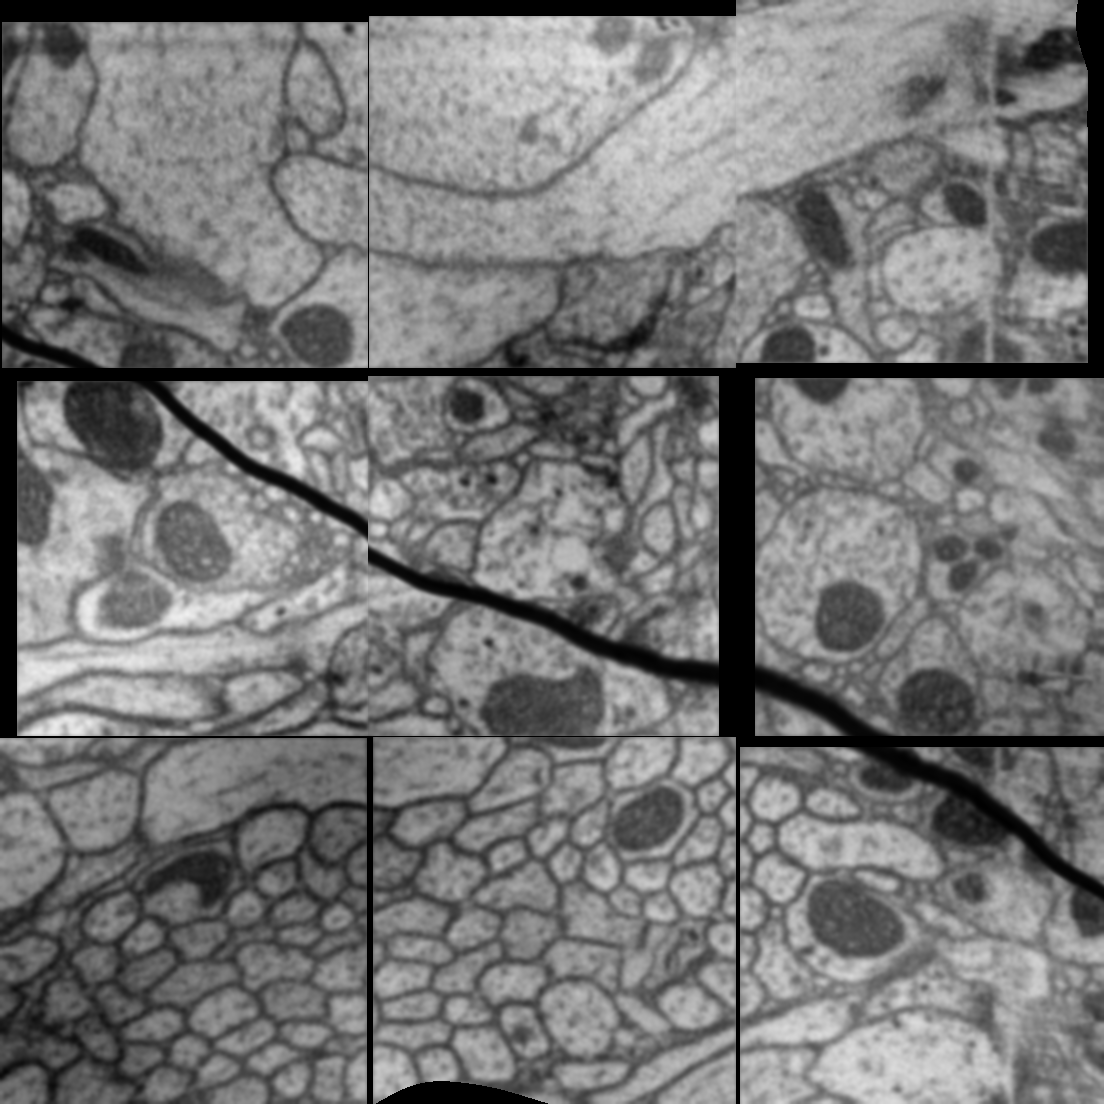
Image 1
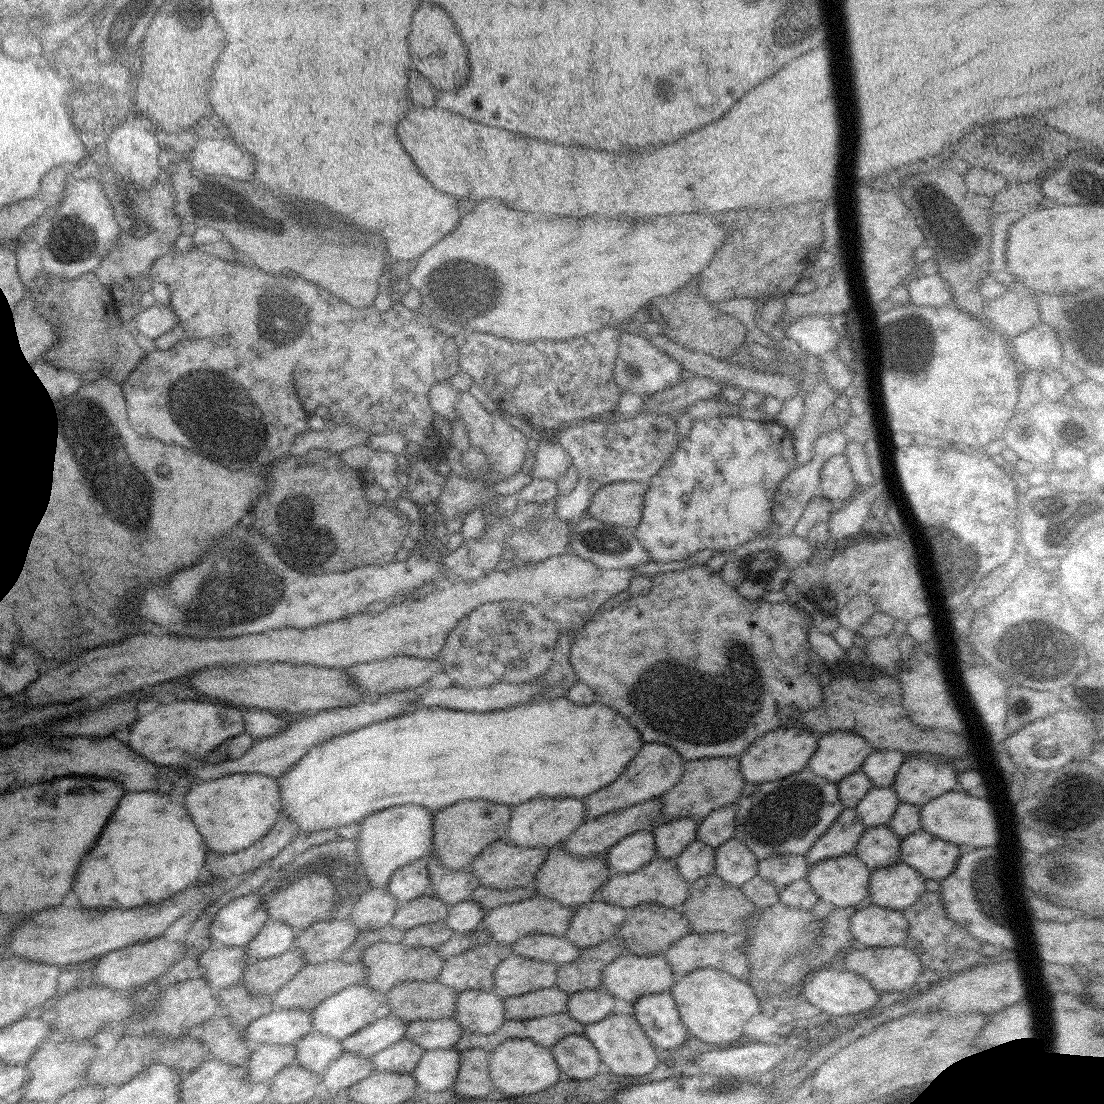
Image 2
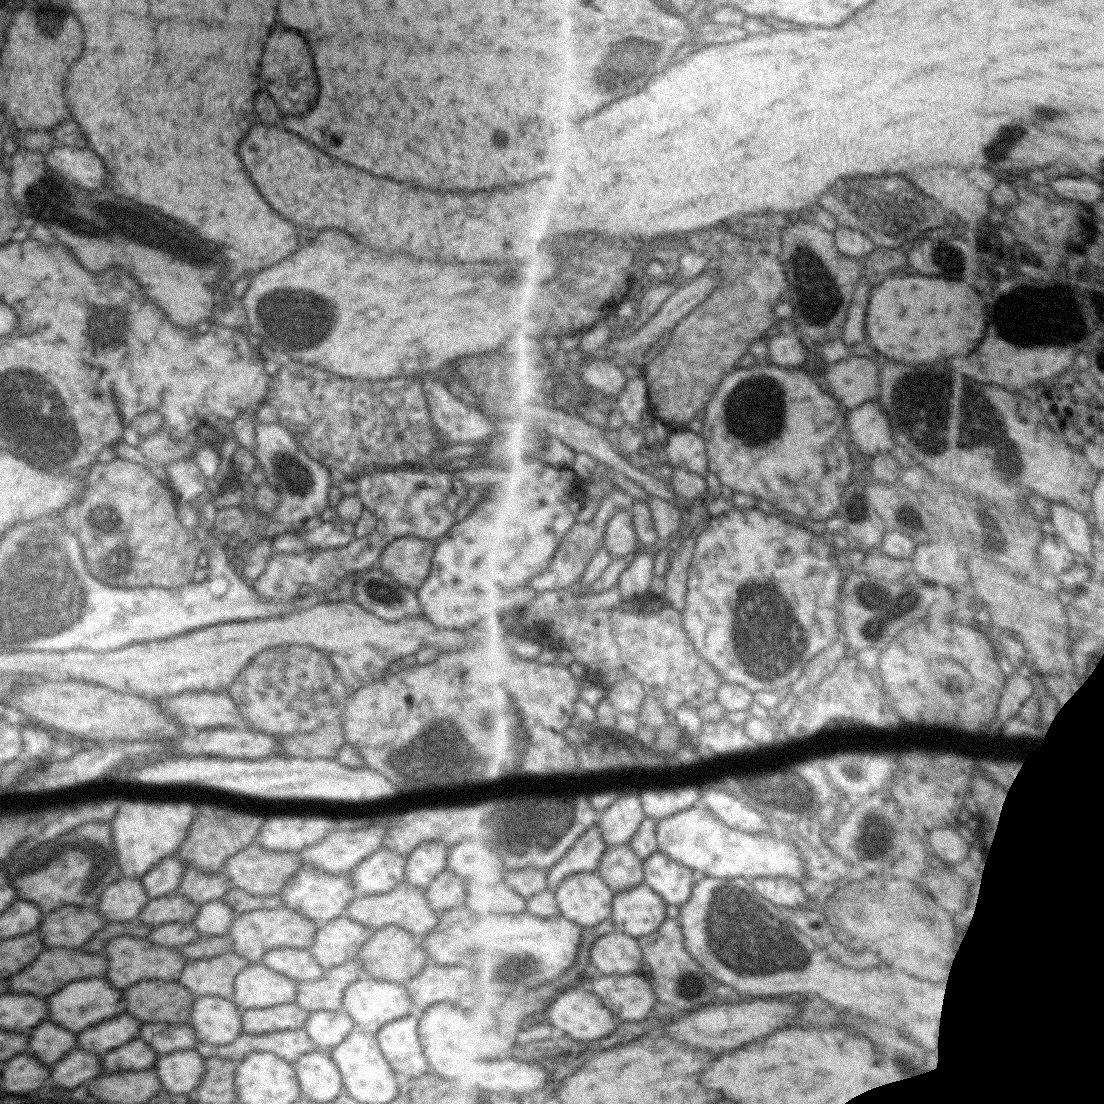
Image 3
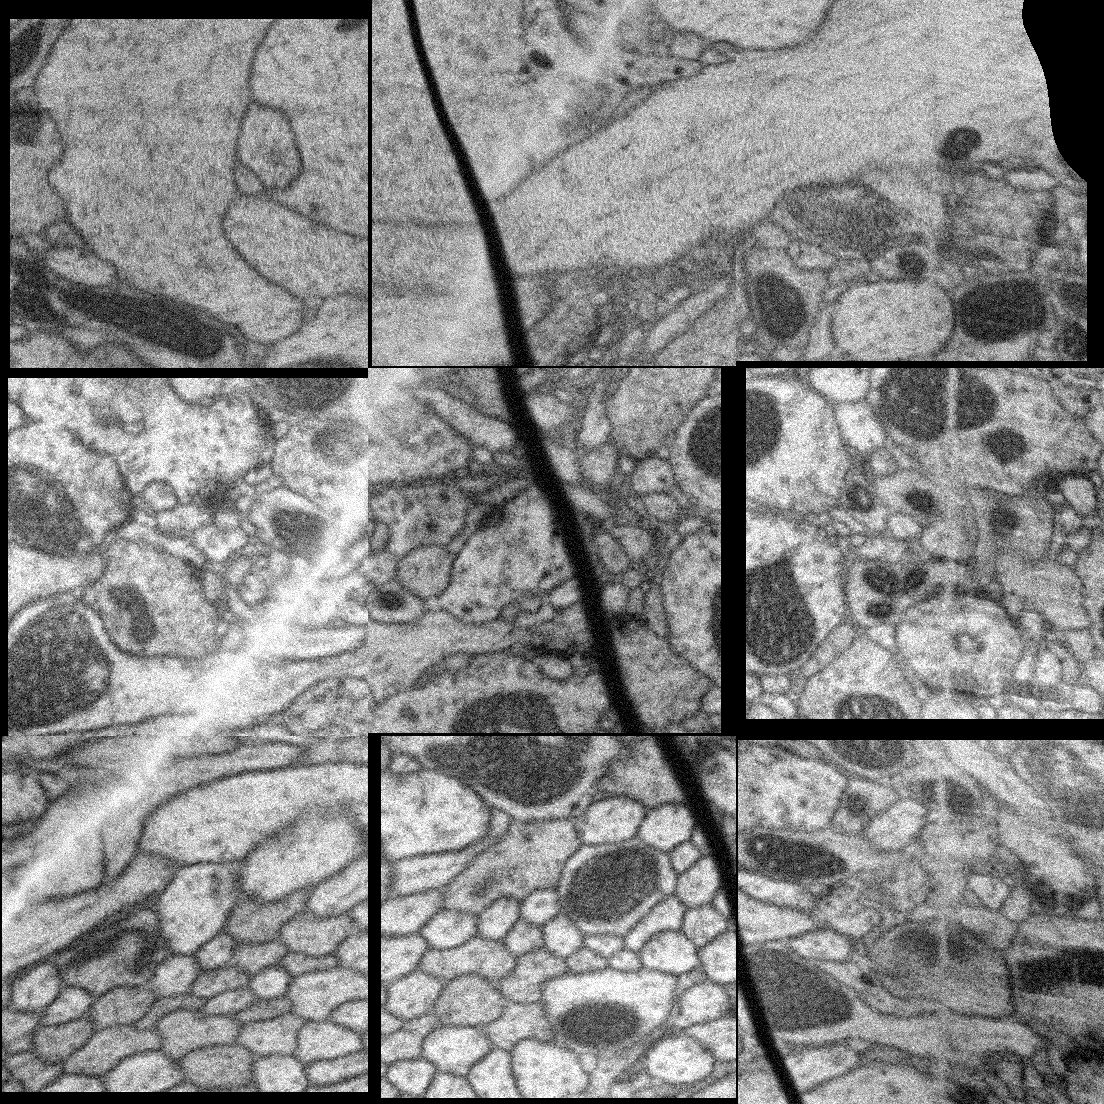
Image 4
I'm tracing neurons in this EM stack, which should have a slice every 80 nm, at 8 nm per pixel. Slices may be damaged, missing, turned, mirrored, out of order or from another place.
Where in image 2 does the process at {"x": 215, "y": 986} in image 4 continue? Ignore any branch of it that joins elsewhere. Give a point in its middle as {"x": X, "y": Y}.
{"x": 427, "y": 910}

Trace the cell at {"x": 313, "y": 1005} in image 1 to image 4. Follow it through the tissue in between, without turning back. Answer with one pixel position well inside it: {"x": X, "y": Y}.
{"x": 215, "y": 1067}

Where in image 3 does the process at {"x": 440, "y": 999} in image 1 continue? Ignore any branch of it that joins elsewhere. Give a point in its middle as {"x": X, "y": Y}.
{"x": 281, "y": 1018}

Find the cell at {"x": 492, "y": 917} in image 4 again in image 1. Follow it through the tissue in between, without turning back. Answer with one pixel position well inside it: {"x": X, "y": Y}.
{"x": 543, "y": 840}

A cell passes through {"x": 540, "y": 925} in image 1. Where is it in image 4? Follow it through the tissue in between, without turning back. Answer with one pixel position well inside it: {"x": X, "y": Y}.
{"x": 474, "y": 1000}

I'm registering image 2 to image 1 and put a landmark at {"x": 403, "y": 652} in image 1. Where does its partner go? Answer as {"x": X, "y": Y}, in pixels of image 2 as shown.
{"x": 552, "y": 643}

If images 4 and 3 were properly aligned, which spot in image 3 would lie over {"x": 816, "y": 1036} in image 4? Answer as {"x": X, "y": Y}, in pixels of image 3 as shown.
{"x": 774, "y": 985}

